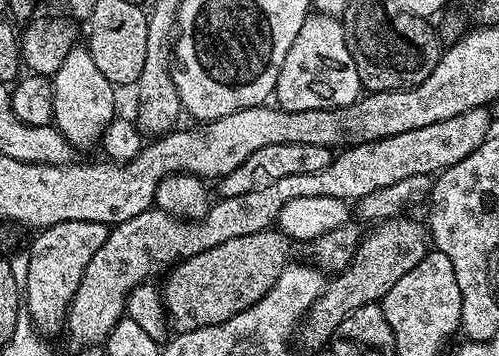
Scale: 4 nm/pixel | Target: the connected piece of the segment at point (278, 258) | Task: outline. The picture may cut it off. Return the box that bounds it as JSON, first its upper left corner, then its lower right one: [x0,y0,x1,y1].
[163,230,291,332]

